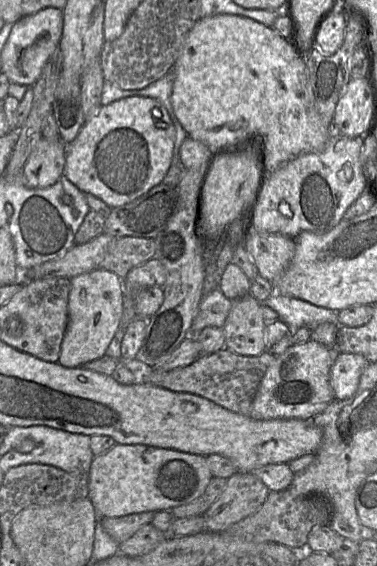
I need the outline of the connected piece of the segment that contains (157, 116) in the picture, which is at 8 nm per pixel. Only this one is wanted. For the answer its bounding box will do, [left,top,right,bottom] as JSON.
[63,96,176,208]

